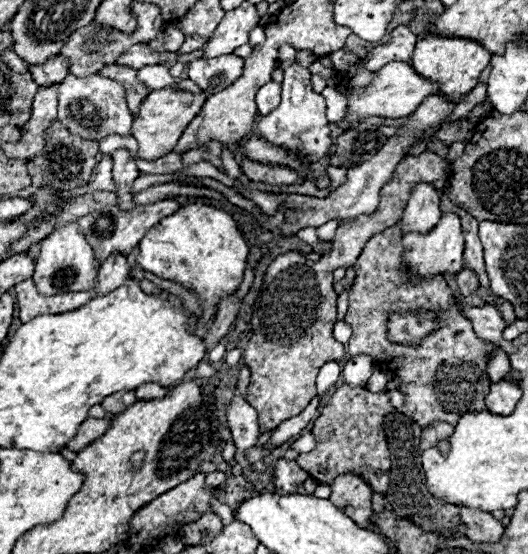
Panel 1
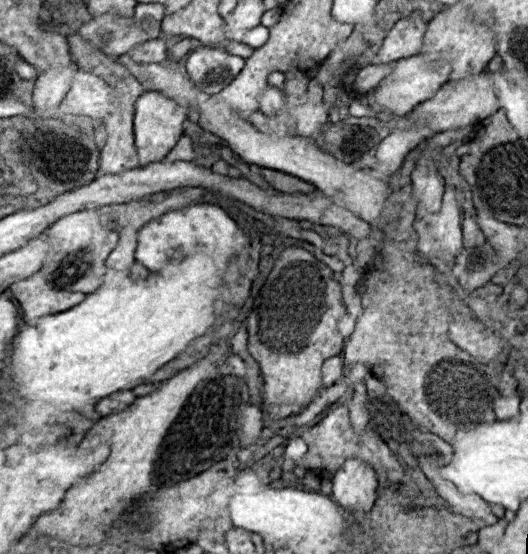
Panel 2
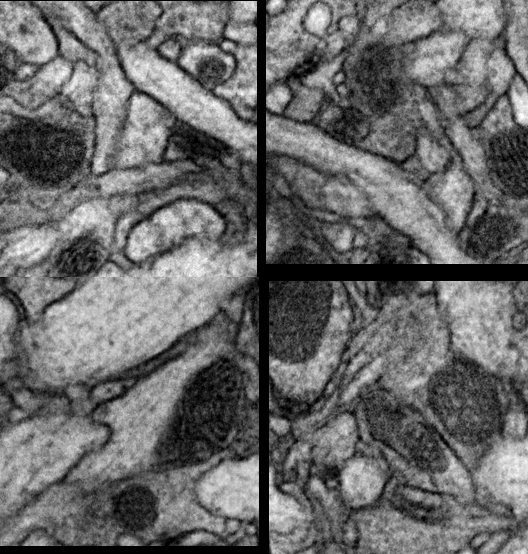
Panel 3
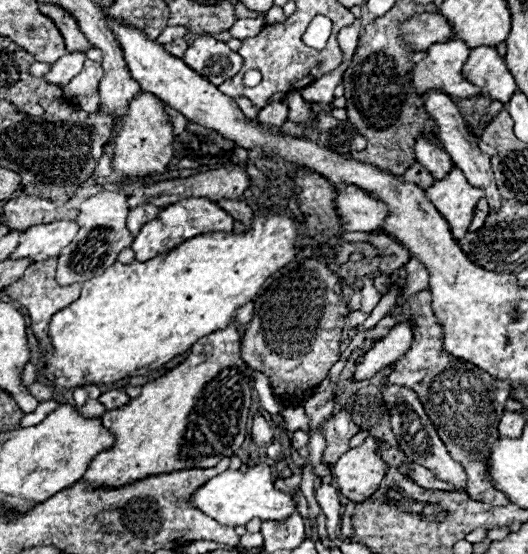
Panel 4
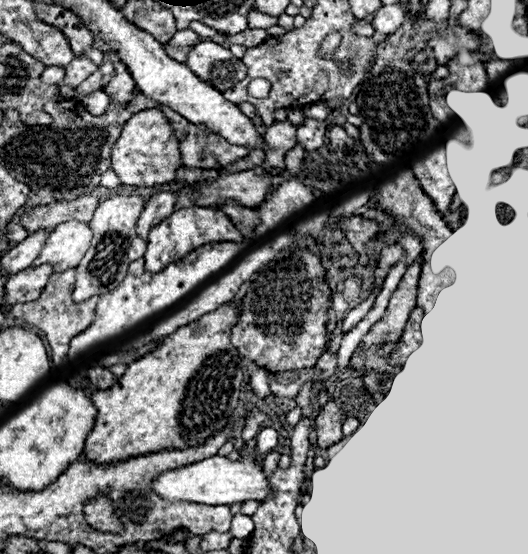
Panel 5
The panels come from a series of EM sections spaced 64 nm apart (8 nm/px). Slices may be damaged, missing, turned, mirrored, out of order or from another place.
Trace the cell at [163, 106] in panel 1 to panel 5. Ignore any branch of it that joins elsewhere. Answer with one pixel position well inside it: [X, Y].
[147, 153]

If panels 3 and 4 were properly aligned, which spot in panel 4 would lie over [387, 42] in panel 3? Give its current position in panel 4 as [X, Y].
[386, 55]

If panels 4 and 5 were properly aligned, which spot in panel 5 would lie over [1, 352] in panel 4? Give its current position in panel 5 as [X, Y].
[17, 374]

